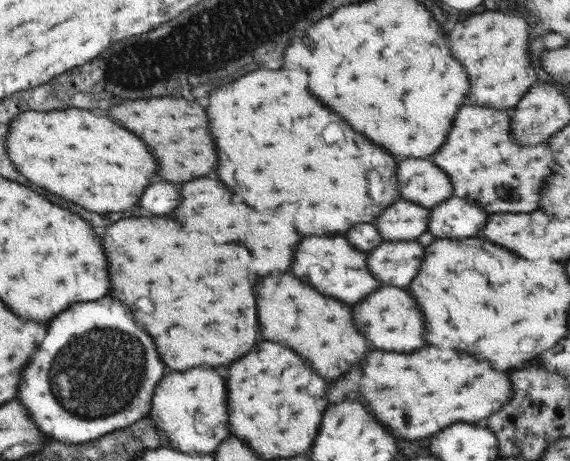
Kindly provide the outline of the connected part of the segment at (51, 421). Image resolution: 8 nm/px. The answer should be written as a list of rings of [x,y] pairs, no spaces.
[[[103,297],[99,301],[72,305],[51,321],[49,335],[41,341],[37,355],[25,369],[19,399],[49,437],[67,444],[80,444],[124,429],[149,415],[155,387],[169,371],[159,357],[153,337],[141,325],[135,325],[129,307],[113,297]]]

